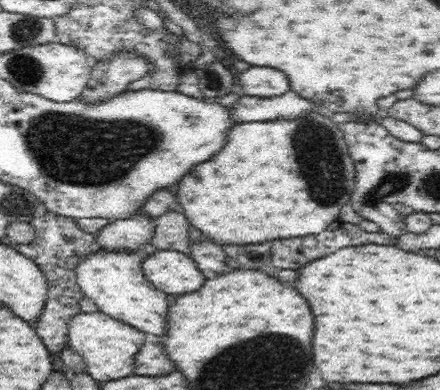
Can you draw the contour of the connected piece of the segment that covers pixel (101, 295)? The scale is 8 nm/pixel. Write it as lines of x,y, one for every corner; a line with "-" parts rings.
101,251
82,256
76,266
77,285
84,296
91,298
99,311
114,319
126,322
143,332
159,336
165,334
169,304
167,294
155,288
141,270
145,257
139,252

